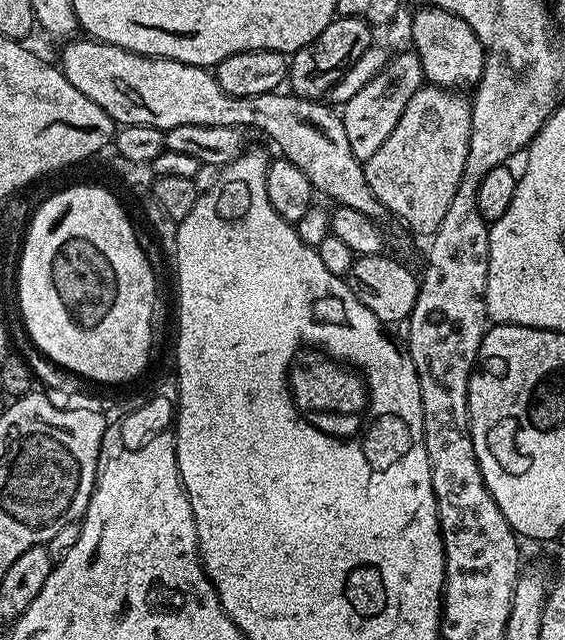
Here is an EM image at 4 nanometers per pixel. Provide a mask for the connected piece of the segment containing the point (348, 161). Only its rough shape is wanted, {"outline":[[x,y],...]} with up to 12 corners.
{"outline":[[93,39],[62,73],[119,126],[263,129],[315,190],[375,219],[341,116],[233,97],[201,65]]}

